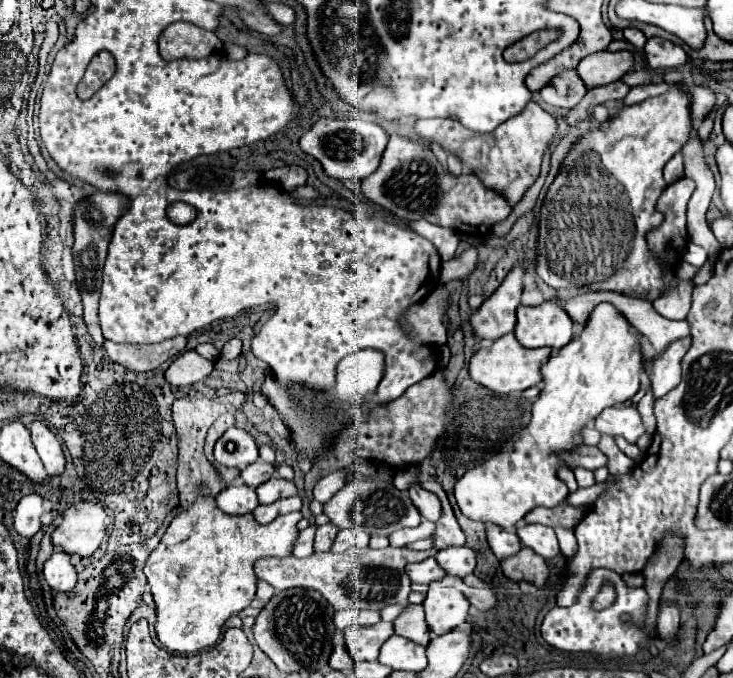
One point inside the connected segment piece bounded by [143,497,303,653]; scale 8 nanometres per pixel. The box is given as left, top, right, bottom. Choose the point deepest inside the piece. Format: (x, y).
(201, 573)

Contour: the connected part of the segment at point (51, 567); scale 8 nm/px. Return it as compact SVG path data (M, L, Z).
M57 549L45 561L43 575L45 575L45 581L49 583L49 587L55 591L71 591L77 583L77 571L71 565L71 557L69 557L69 553L65 553L61 549Z

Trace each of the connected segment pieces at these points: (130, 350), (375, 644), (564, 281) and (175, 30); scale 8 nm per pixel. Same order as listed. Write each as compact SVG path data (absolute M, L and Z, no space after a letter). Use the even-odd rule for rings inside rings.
M175 339L161 341L157 345L119 345L105 341L107 355L135 373L147 373L175 355Z
M379 621L369 627L347 627L345 641L353 661L373 661L379 655L381 645L393 635L393 625Z
M671 87L659 97L619 109L605 123L591 127L575 141L539 211L535 271L547 285L571 293L615 291L643 301L655 301L679 285L681 279L677 275L665 283L665 269L659 257L647 247L647 233L663 223L663 215L655 209L657 199L667 187L663 167L687 143L689 131L689 95L679 87Z
M173 23L159 37L159 51L165 61L175 59L203 59L215 51L221 51L221 39L193 23Z

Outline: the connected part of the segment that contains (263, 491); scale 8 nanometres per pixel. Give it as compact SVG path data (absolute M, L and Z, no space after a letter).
M271 477L267 483L257 487L257 495L259 495L259 505L269 505L281 497L293 497L297 493L293 481L285 481L285 479L275 479Z

